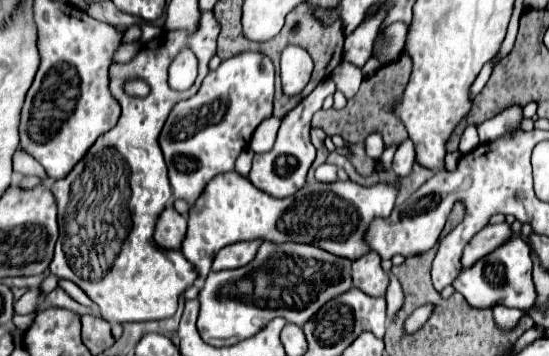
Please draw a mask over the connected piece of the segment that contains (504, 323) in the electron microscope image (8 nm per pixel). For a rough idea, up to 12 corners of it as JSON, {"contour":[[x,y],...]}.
{"contour":[[495,305],[494,320],[501,329],[513,329],[523,311]]}

